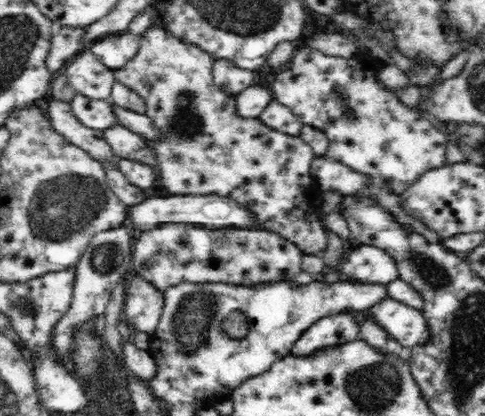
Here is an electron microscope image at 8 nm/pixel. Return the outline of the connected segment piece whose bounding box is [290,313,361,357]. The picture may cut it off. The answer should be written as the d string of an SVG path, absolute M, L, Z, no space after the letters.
M350 314L320 318L305 330L293 344L290 354L308 356L329 346L343 345L361 338L361 325Z

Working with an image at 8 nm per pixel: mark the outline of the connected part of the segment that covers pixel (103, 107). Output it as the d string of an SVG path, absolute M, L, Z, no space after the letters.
M77 94L70 103L76 119L84 127L104 131L119 125L109 100L92 100Z

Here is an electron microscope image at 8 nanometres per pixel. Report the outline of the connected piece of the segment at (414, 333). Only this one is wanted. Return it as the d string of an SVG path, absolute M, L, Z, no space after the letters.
M382 299L372 306L370 314L394 341L403 346L405 353L410 348L425 345L431 335L422 311L399 300Z

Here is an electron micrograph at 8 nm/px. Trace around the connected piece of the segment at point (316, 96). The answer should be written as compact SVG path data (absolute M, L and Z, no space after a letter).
M302 48L292 58L290 68L274 78L271 95L287 106L302 125L316 128L328 137L328 158L371 178L371 185L358 195L376 200L411 232L422 234L432 243L439 242L436 231L412 217L400 202L408 186L422 174L448 164L445 151L450 140L416 110L396 100L394 93L384 90L374 80L374 72L367 69L365 58L333 58L313 48Z

